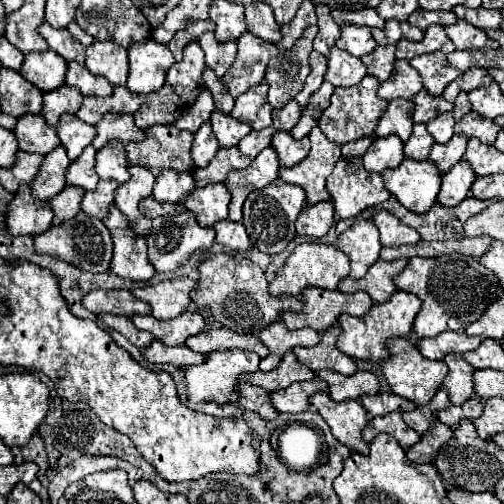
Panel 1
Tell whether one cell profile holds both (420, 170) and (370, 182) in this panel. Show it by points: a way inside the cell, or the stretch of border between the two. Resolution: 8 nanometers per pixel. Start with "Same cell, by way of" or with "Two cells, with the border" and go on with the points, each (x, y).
Two cells, with the border (382, 174), (386, 189), (388, 189), (388, 191), (390, 191), (391, 194)

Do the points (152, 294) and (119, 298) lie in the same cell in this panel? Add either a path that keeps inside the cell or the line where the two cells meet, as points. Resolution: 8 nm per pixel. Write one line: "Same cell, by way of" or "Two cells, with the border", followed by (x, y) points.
Two cells, with the border (130, 290), (132, 295), (150, 305), (151, 314)

